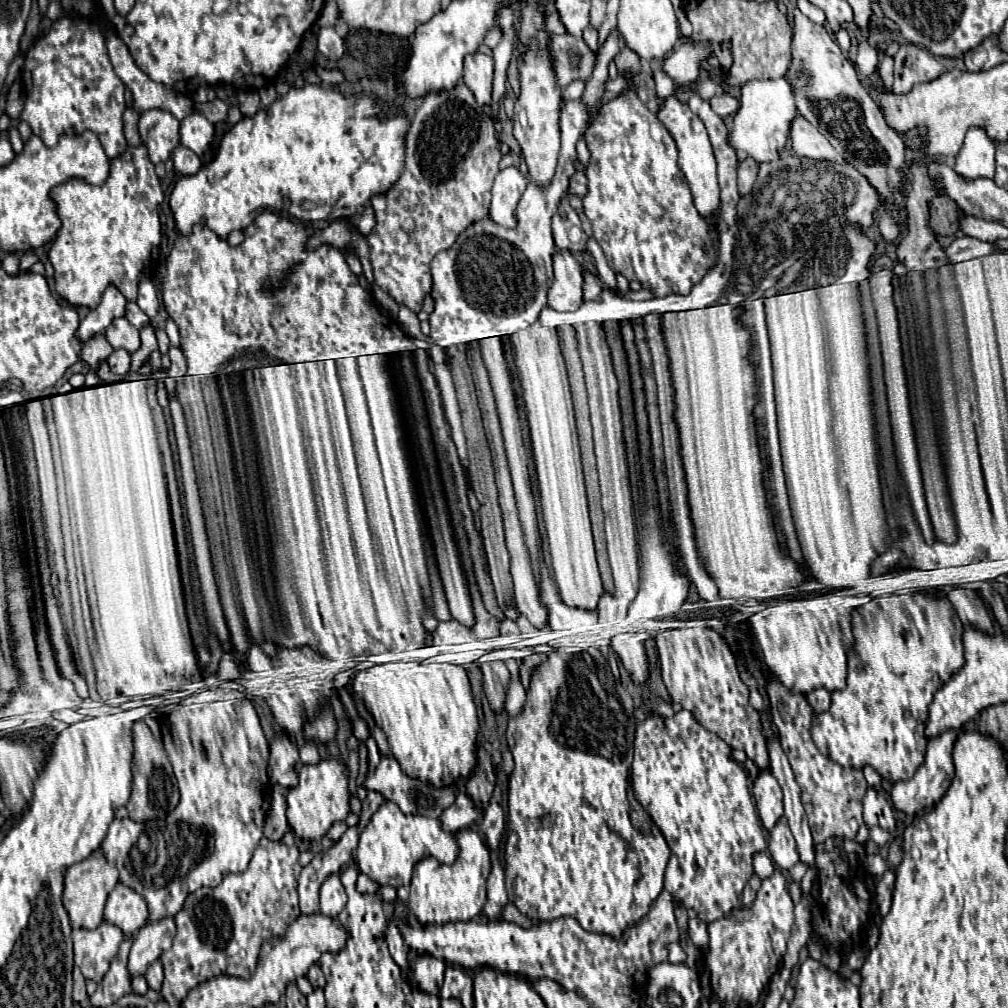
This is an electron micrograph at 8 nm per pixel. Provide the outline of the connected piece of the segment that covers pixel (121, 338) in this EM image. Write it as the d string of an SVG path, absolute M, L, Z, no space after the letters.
M119 317L117 321L113 321L107 327L107 341L111 343L113 349L125 349L129 353L135 353L141 347L141 339L139 339L139 329L133 327L125 317Z

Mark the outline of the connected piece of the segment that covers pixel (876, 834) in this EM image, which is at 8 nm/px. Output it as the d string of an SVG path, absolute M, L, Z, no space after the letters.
M871 827L869 829L869 841L873 841L879 847L883 847L889 841L889 833L885 829L881 829L881 827Z

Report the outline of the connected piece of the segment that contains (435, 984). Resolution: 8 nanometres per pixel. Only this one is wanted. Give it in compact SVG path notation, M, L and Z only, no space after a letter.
M419 955L413 967L413 979L421 991L437 993L443 985L443 971L445 963L441 959L435 959L433 955Z

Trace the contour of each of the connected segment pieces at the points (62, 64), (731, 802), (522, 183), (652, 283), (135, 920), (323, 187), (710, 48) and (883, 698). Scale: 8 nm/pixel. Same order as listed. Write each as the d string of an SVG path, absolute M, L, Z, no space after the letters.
M71 17L57 19L49 33L27 51L25 75L31 75L31 85L21 119L29 123L33 135L45 137L47 147L53 147L59 135L93 131L109 159L119 157L127 149L121 119L125 111L125 87L113 71L105 47L105 33L99 25Z
M679 711L675 713L675 717L671 719L665 719L665 717L659 717L659 715L653 715L649 719L645 719L643 723L637 725L637 735L635 735L635 757L633 757L633 769L631 769L631 787L633 787L633 793L637 797L637 801L643 805L643 809L651 815L653 823L661 829L661 833L665 835L669 847L671 847L671 857L669 857L669 863L667 863L667 869L665 869L665 889L673 895L675 901L679 901L683 907L687 909L695 909L699 919L703 921L715 921L715 919L721 919L725 915L729 915L733 909L739 909L741 907L741 891L745 887L745 883L751 879L753 875L753 853L755 851L765 851L767 849L767 843L765 843L765 837L763 837L763 829L761 829L761 823L759 823L759 817L757 817L757 811L755 811L755 805L753 805L753 797L749 793L749 785L747 785L747 773L743 769L743 765L739 765L733 757L731 757L731 749L725 741L721 741L715 733L709 733L701 723L695 721L695 717L689 713L689 711Z
M507 167L503 171L499 171L499 175L495 177L493 189L491 189L491 211L489 217L493 217L493 221L497 221L499 225L505 227L513 227L515 225L515 217L513 217L513 209L521 197L521 193L527 187L527 177L521 173L519 167Z
M623 91L603 103L593 125L585 131L585 139L590 160L587 165L589 193L583 197L583 205L585 215L593 225L593 237L601 245L611 269L619 271L629 281L639 281L653 297L671 293L687 295L717 263L717 235L721 233L721 225L709 225L695 209L687 179L679 175L677 149L669 131L633 91Z
M119 883L107 897L103 919L117 925L123 933L137 933L147 923L147 905L133 889L125 889Z
M305 85L299 89L289 89L287 95L275 99L271 103L271 107L267 109L259 109L253 117L243 117L239 123L235 123L221 139L221 145L217 149L217 155L213 157L213 161L205 167L201 167L195 175L185 175L181 177L173 191L171 191L171 213L175 217L175 227L179 231L179 235L189 235L193 225L203 223L209 229L213 229L219 239L227 239L227 235L235 229L245 229L249 227L251 221L251 213L255 211L273 211L277 215L283 215L287 219L291 219L293 223L301 223L301 225L311 225L313 229L325 229L325 225L329 225L331 221L335 221L337 217L355 217L359 213L359 209L363 209L365 201L369 201L373 195L377 193L385 193L385 189L389 189L393 185L393 181L397 181L397 177L401 175L403 169L403 139L405 139L405 129L409 127L403 113L399 113L397 117L377 117L379 113L379 105L373 103L373 99L365 93L355 95L355 97L343 97L341 93L333 91L331 87L321 87L321 85Z
M695 41L681 43L681 47L677 47L675 53L671 53L663 61L663 69L681 87L681 85L687 85L687 83L691 83L699 77L699 63L705 61L711 53L717 53L721 65L725 69L729 69L729 65L731 65L729 45L715 47L715 45L701 45L701 43L695 43Z
M923 593L909 595L883 595L869 605L855 609L853 613L853 637L855 645L847 655L847 687L831 693L831 707L822 715L813 717L811 735L821 753L843 767L871 765L883 779L895 783L913 777L921 761L925 759L927 737L923 733L927 721L927 709L933 695L941 685L961 669L963 657L963 625L947 597L931 599Z

